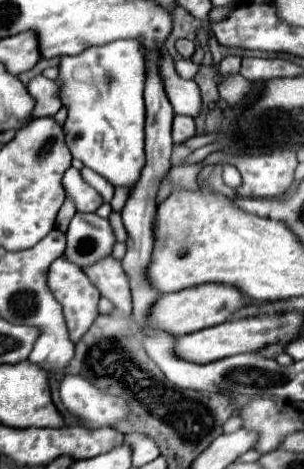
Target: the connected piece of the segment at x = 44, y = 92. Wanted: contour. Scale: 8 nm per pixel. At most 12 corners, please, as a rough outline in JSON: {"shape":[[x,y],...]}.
{"shape":[[39,75],[27,85],[35,99],[31,119],[53,117],[61,109],[57,83]]}

